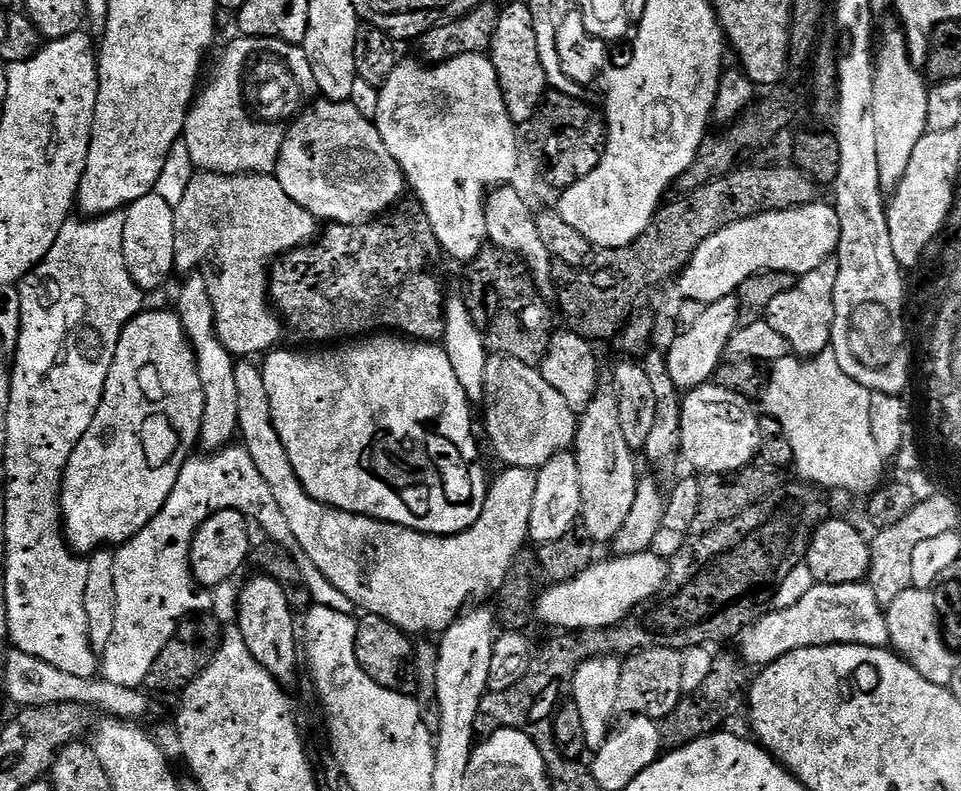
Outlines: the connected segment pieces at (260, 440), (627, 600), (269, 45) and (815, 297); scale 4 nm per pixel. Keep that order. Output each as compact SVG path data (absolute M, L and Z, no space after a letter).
M244 358L239 361L234 370L234 383L238 389L238 436L242 441L242 446L250 454L251 460L254 462L258 474L262 474L266 486L270 486L270 490L274 493L274 499L277 500L279 508L282 510L286 523L290 525L290 531L294 533L294 538L298 538L298 546L302 546L302 550L310 561L314 562L314 566L326 576L326 578L334 584L351 602L354 602L357 609L363 610L369 616L377 616L378 618L386 618L386 622L390 622L394 626L398 626L403 632L409 634L417 634L416 632L436 632L435 634L443 634L449 626L456 621L457 616L465 611L467 602L471 596L480 596L483 592L499 589L508 576L510 566L514 562L514 558L525 547L528 540L528 527L530 526L530 510L534 506L534 490L536 489L536 472L530 468L509 468L503 469L504 473L495 481L494 479L488 485L488 493L484 499L484 509L478 518L478 522L474 522L474 526L470 526L464 532L460 532L456 536L427 536L424 532L415 532L412 528L406 526L398 526L391 524L385 520L376 520L373 516L363 516L357 512L347 512L341 508L331 508L329 504L318 502L312 495L308 493L302 486L302 482L298 482L298 474L294 474L294 466L290 466L290 454L286 454L286 446L282 446L282 438L278 438L278 430L272 421L270 414L270 394L266 394L266 382L264 381L264 373L259 363L253 362L251 359Z
M645 550L619 555L618 560L594 562L578 578L565 584L553 583L539 593L535 615L556 630L595 630L621 624L637 608L649 603L664 589L669 561Z
M237 35L235 39L225 46L224 57L220 60L220 69L217 70L212 84L203 85L194 106L188 109L182 142L186 150L190 150L193 169L201 172L221 172L227 176L239 176L241 172L272 174L276 171L276 159L282 148L286 128L283 123L267 124L264 120L255 120L248 113L249 105L245 100L244 63L255 52L265 48L272 55L269 57L287 65L292 71L293 76L296 77L297 89L313 93L317 91L314 70L310 70L310 60L306 58L303 44L263 40L258 36Z
M830 259L822 262L814 270L799 277L796 284L786 294L770 302L766 319L777 334L786 338L789 349L801 358L811 358L819 352L829 351L832 343L832 323L834 322L834 286L838 282L838 262Z

